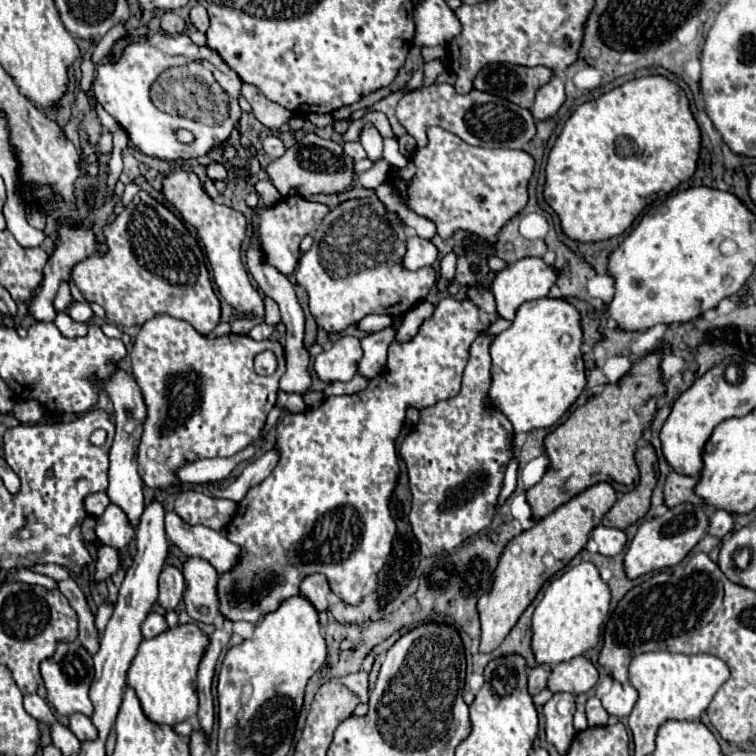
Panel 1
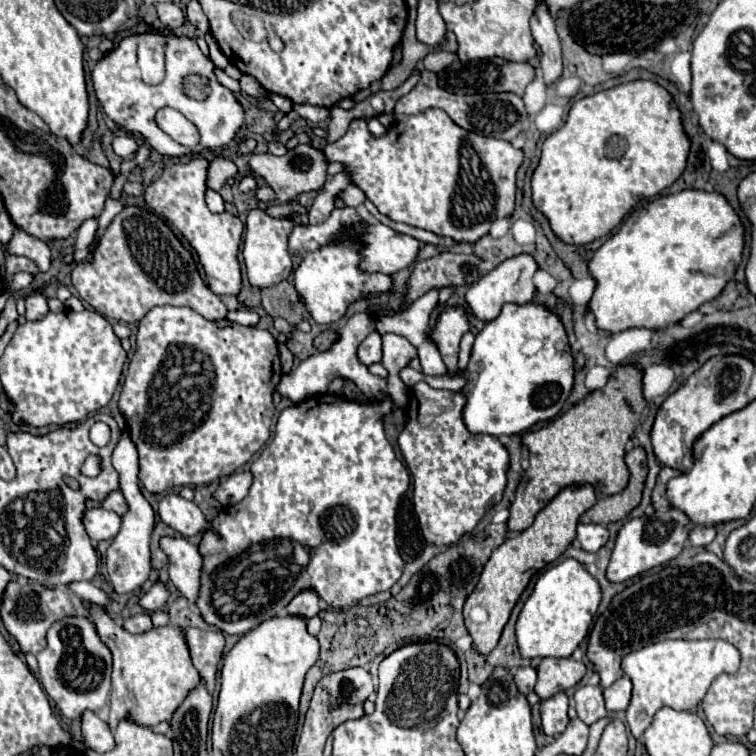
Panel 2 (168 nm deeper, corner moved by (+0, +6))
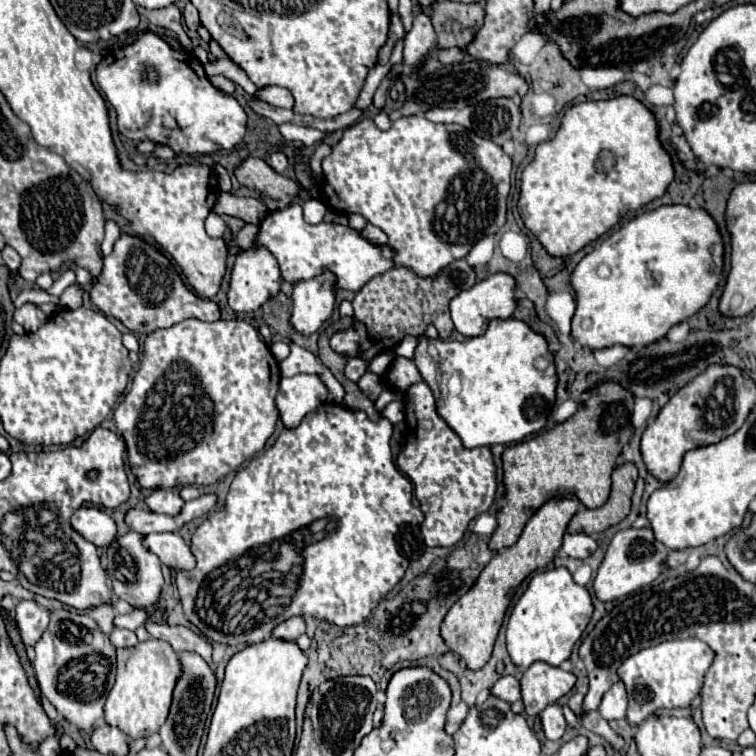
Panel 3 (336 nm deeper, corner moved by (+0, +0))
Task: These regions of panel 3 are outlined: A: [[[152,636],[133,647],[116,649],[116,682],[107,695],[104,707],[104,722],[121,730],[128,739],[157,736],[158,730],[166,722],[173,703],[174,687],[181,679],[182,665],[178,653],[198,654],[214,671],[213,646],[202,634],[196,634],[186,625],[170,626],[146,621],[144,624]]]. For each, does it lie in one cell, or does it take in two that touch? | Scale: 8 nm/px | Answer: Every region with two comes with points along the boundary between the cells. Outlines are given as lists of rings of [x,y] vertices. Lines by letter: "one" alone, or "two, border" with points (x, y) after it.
A: two, border (151, 637), (165, 640), (178, 652)

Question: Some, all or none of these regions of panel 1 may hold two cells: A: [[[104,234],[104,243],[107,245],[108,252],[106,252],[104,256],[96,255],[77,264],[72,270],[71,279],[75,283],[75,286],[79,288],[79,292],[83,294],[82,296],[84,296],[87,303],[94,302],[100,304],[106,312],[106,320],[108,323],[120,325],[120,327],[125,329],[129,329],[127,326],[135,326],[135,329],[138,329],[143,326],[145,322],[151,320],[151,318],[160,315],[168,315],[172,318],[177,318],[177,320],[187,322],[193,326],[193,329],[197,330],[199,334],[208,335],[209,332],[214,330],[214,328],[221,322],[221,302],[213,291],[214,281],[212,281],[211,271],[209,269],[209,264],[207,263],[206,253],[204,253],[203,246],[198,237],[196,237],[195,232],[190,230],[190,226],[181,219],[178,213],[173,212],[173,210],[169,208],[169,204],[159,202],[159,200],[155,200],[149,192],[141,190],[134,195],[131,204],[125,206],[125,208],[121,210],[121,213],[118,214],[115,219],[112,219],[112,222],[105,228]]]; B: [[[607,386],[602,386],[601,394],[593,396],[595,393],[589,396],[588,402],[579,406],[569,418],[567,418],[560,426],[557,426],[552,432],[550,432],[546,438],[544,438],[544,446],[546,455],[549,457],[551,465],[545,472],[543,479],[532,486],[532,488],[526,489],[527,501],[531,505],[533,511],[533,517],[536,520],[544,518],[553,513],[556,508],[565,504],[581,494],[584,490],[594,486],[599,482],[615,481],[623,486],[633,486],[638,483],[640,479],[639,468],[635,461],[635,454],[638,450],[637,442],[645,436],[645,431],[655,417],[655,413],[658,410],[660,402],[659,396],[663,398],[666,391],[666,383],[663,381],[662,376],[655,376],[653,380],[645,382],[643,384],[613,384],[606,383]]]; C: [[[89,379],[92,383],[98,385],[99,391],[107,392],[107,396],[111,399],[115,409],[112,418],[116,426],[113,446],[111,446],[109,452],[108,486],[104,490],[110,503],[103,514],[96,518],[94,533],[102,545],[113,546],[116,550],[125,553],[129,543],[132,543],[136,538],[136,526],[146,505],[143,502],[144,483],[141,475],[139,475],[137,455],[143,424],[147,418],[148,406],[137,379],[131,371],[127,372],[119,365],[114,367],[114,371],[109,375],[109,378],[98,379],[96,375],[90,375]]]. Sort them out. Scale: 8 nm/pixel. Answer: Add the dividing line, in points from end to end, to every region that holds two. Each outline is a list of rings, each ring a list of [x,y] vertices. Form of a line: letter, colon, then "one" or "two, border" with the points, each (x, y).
A: one
B: one
C: two, border (110, 503), (116, 503), (126, 513), (128, 519), (135, 527)

